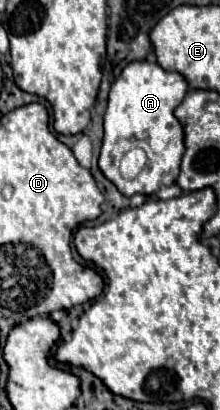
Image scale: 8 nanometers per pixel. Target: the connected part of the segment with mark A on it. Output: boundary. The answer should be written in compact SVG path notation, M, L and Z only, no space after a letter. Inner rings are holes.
M134 60L130 62L118 80L110 88L108 110L104 114L104 142L98 158L98 166L108 180L112 180L124 196L136 192L154 196L162 184L174 184L180 172L180 160L184 154L184 128L182 122L174 116L174 110L180 106L188 92L188 82L178 72L164 70L158 62ZM142 148L148 154L146 166L134 180L126 180L118 172L122 156L132 150Z

